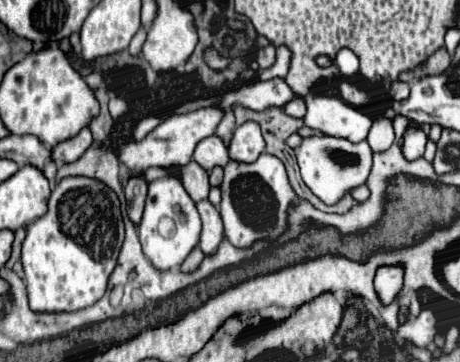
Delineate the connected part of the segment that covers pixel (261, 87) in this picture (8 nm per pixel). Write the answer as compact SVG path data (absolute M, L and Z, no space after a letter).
M275 77L269 81L251 81L241 85L237 91L229 91L223 95L221 109L229 109L233 103L241 103L243 107L249 107L253 111L265 111L269 107L283 107L289 101L299 97L289 89L289 85Z

